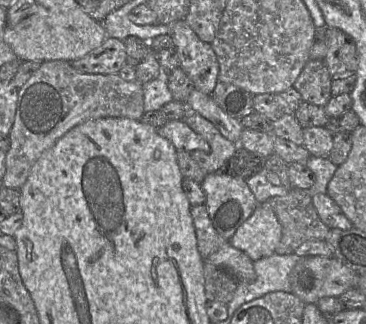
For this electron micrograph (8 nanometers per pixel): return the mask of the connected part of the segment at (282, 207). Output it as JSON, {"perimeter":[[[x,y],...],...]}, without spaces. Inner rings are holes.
{"perimeter":[[[291,188],[286,195],[270,198],[267,203],[282,227],[275,254],[293,254],[306,241],[327,238],[330,229],[319,218],[307,190]]]}

